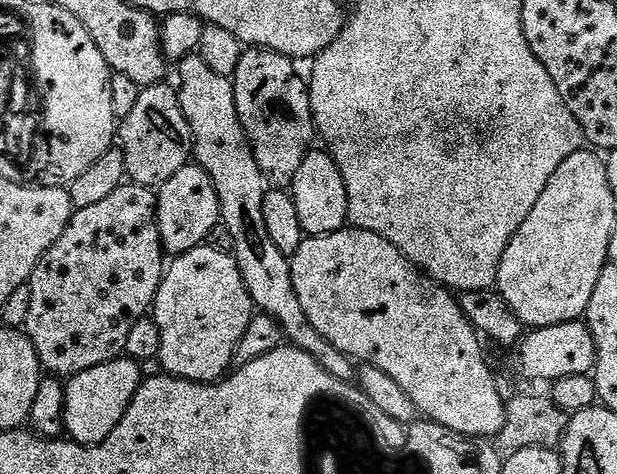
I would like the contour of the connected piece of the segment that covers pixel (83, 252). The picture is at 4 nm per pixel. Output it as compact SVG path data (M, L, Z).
M125 182L94 206L77 208L54 246L38 262L27 285L30 290L30 314L23 331L40 359L41 369L57 378L71 378L82 370L102 366L124 352L126 337L138 318L149 315L156 292L164 281L166 253L160 241L157 193L153 189Z

